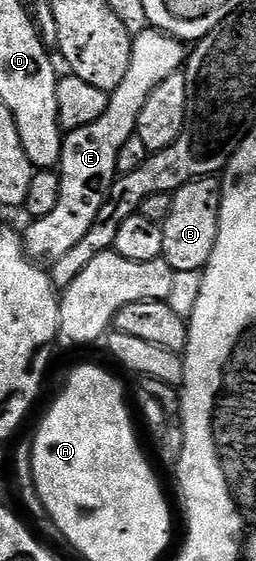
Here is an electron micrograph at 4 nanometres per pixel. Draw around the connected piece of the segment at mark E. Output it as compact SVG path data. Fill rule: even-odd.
M147 28L139 34L133 35L130 43L128 73L124 75L120 88L116 88L110 94L110 103L104 116L100 116L100 120L96 120L84 128L69 131L65 135L60 163L60 200L56 200L56 208L52 208L52 212L48 212L48 216L33 219L29 223L31 226L24 230L26 255L33 262L53 264L56 260L60 260L60 256L67 254L76 243L84 240L84 236L88 236L88 228L92 228L92 224L97 222L98 214L102 210L106 196L110 193L110 187L114 185L114 179L118 174L116 156L120 156L120 148L124 148L126 141L135 137L138 117L144 104L148 104L148 96L152 96L152 92L156 92L156 88L160 84L164 84L164 80L168 80L168 76L179 73L183 69L187 57L187 47L179 39L164 33L163 30Z

